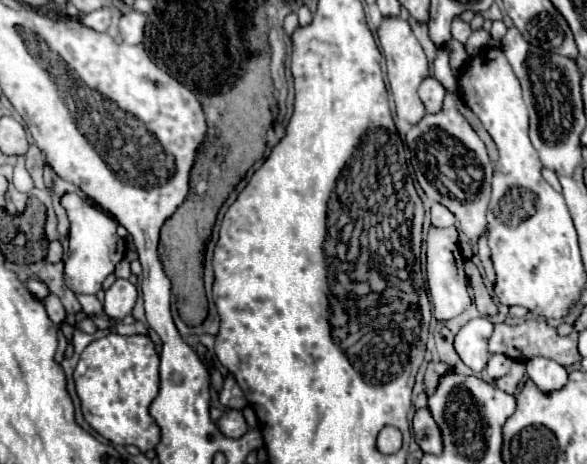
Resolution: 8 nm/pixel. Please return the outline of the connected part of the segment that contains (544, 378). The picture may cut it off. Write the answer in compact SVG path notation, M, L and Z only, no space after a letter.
M534 357L526 361L526 375L542 393L558 391L568 383L566 369L546 357Z

